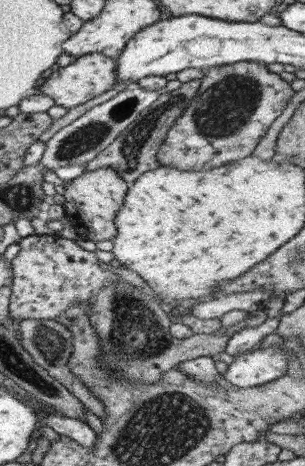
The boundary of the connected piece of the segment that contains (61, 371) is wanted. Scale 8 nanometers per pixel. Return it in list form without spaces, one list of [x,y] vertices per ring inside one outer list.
[[[40,318],[39,320],[17,320],[16,329],[20,334],[23,349],[31,354],[36,364],[43,367],[59,384],[68,388],[69,392],[79,398],[79,401],[87,407],[87,410],[92,411],[93,414],[100,419],[107,418],[107,411],[105,411],[103,404],[95,398],[95,396],[87,390],[87,387],[69,370],[69,357],[73,354],[74,349],[73,337],[71,337],[73,333],[71,333],[68,328],[65,328],[53,319]]]

